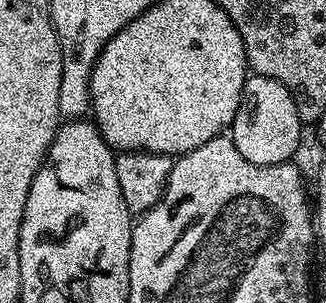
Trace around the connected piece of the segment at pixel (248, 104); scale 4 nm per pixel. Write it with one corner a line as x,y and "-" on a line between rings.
246,76
241,102
231,126
231,136
239,155
256,165
274,165
290,160
301,145
303,122
295,99
283,83
270,77

